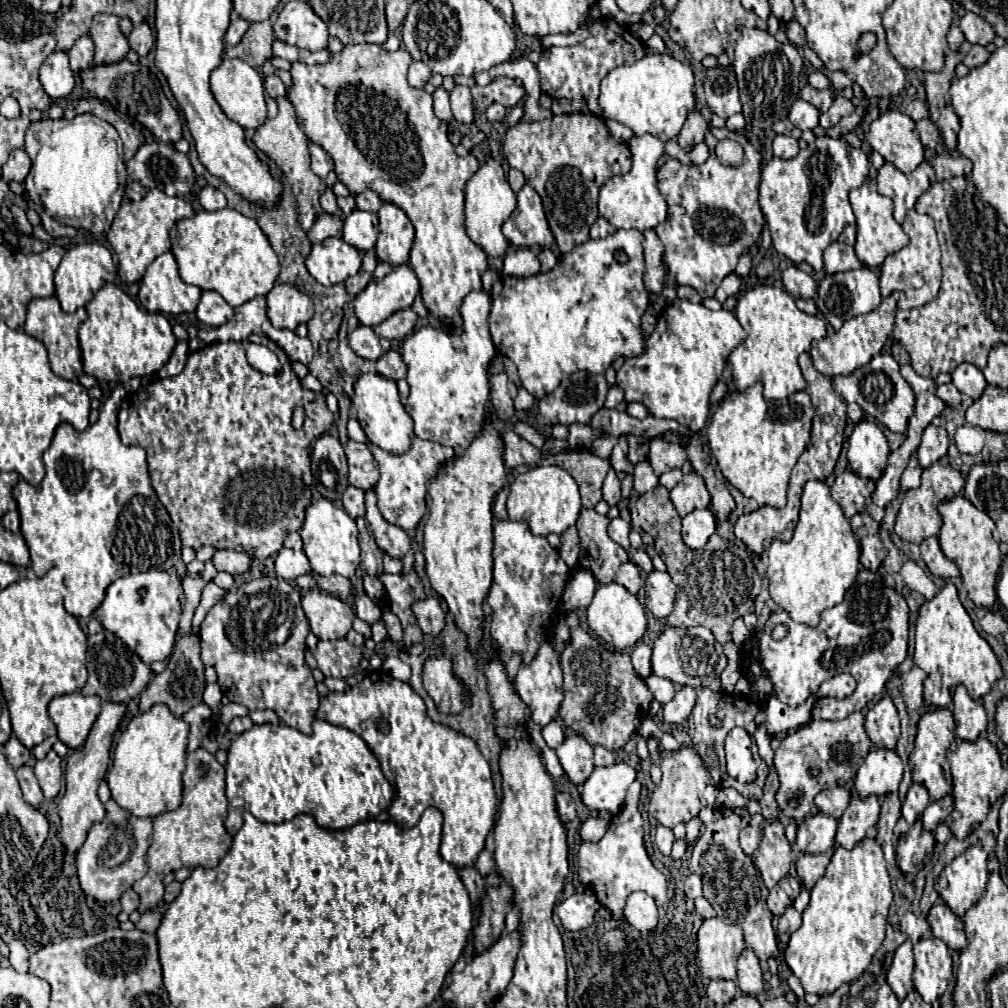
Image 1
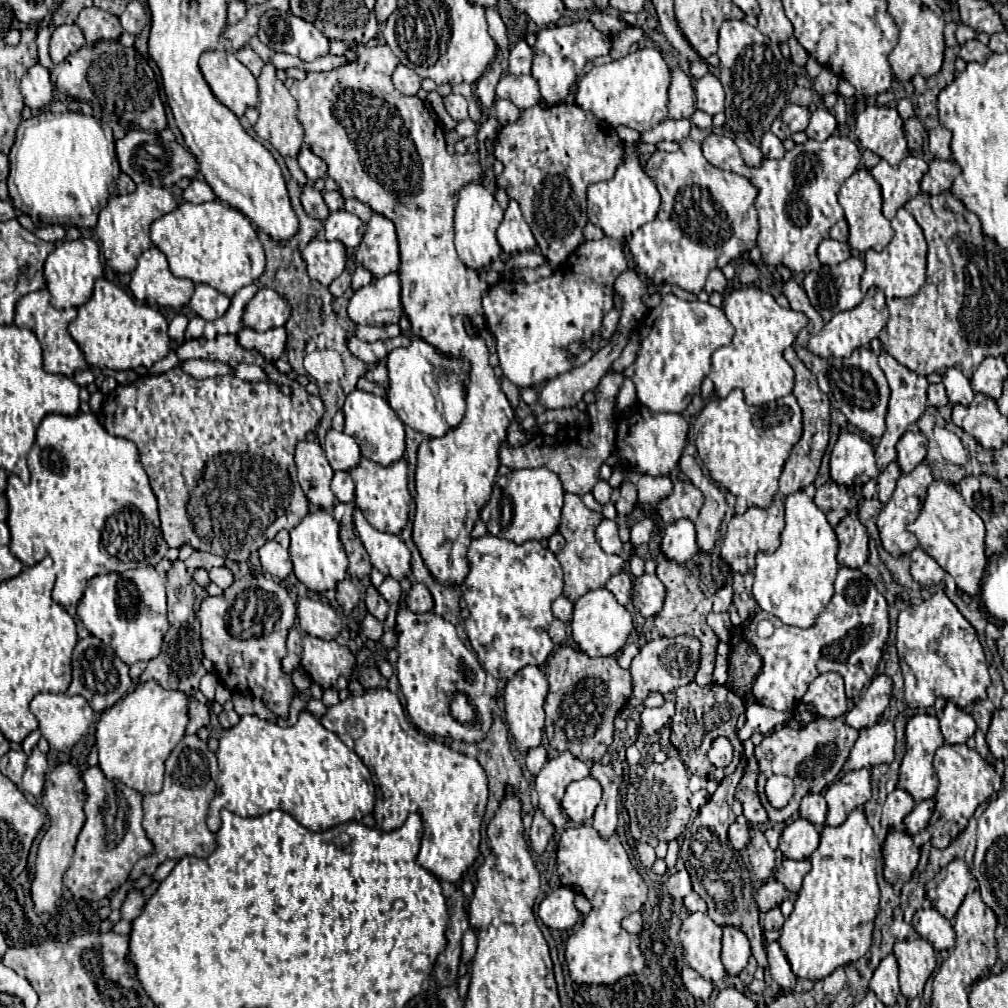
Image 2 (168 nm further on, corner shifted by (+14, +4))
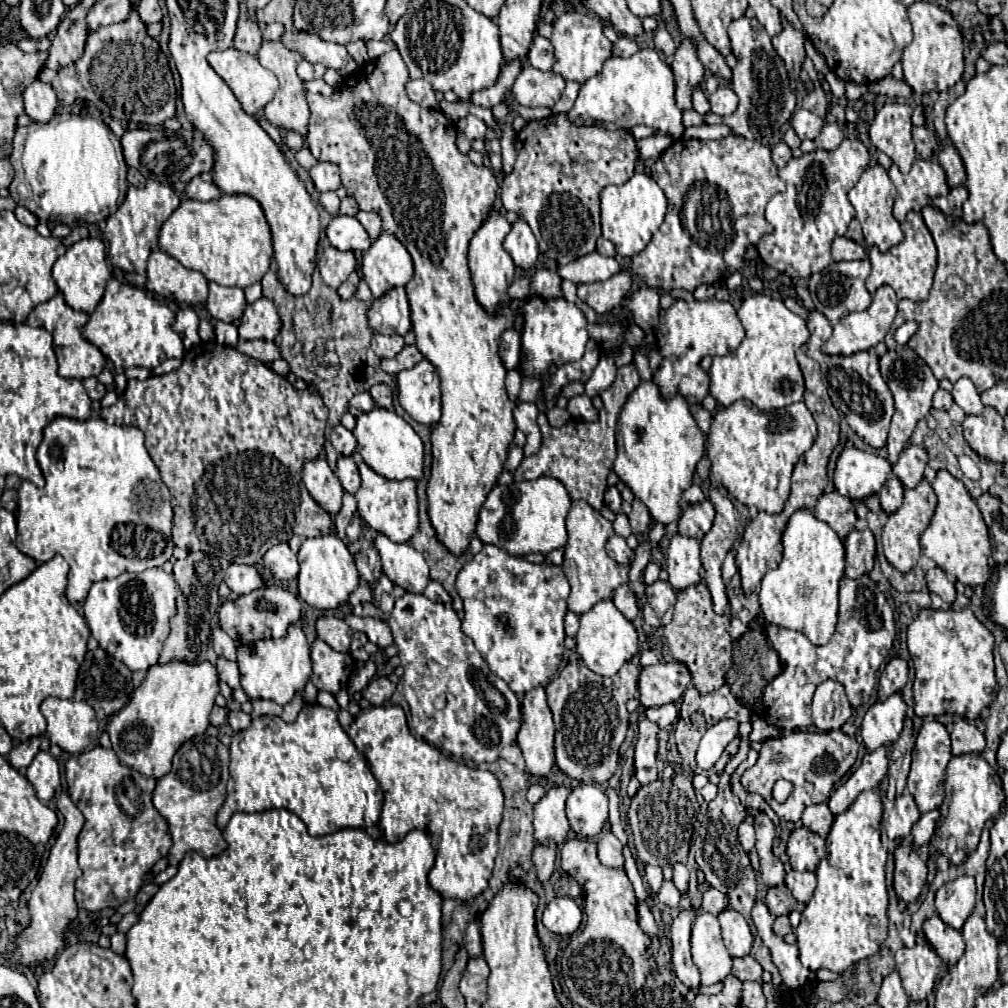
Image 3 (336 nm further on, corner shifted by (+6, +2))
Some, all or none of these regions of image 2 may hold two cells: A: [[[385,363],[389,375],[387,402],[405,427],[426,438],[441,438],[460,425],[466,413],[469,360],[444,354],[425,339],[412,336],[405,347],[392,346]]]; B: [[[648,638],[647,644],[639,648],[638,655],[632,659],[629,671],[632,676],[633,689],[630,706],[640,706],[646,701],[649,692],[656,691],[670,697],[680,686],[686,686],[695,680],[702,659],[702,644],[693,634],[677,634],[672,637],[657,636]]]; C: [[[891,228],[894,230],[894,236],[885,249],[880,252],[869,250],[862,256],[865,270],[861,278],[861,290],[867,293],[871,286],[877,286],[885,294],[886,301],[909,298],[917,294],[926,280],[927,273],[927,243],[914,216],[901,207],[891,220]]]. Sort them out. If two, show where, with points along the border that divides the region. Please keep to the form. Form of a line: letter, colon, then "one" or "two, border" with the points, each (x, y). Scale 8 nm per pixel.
A: one
B: one
C: one

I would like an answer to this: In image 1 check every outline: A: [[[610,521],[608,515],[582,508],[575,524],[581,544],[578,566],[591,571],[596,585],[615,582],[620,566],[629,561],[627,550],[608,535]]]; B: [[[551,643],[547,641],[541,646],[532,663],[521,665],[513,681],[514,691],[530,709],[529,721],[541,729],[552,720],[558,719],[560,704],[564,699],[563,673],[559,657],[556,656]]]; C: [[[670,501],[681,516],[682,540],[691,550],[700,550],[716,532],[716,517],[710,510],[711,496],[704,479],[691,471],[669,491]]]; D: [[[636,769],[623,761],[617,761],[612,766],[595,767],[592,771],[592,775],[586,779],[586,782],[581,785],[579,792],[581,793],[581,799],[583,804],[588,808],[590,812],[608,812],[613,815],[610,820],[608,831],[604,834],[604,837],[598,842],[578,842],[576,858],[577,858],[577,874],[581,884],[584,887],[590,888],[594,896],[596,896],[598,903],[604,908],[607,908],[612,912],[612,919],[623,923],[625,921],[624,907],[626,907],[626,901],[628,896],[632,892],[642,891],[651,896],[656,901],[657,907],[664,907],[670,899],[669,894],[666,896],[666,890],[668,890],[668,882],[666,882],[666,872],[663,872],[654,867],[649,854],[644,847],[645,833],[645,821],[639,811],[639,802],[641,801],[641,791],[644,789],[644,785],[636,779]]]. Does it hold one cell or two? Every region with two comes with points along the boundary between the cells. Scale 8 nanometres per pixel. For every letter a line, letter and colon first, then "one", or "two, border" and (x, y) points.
A: one
B: one
C: two, border (709, 507), (694, 509), (681, 518)
D: two, border (636, 780), (627, 788), (623, 804), (619, 811), (613, 815)

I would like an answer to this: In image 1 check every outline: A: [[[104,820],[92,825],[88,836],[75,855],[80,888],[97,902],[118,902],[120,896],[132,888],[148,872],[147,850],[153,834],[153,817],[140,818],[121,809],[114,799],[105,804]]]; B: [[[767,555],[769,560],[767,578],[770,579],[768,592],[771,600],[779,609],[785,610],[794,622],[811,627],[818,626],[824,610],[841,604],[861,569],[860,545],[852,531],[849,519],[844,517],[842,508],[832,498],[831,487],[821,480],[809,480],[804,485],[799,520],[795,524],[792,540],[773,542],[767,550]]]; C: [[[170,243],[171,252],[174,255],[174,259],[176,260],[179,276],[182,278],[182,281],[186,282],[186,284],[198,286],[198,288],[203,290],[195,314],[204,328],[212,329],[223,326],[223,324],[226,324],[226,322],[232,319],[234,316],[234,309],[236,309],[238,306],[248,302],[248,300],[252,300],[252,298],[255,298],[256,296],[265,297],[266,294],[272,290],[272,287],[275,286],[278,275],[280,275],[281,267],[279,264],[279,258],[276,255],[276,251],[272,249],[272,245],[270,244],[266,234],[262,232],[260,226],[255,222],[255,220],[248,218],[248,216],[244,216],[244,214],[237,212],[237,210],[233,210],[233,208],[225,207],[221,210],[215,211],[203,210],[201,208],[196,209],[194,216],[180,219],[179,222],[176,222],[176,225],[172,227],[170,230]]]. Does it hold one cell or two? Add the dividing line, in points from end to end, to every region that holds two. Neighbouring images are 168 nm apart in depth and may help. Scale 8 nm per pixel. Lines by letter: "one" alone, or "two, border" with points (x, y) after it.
A: one
B: one
C: two, border (203, 291), (208, 289), (215, 291), (229, 305), (235, 308)

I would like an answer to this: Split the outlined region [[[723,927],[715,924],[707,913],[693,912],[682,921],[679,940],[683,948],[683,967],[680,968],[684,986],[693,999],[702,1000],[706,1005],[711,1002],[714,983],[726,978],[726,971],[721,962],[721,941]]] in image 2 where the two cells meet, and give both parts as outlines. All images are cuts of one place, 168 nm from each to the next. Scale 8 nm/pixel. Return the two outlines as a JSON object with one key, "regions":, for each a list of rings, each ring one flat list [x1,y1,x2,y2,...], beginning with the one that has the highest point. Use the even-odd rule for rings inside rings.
{"regions":[[[690,913,679,930,683,963,713,983,726,978,721,962,722,938,723,927,715,924,707,913]],[[683,965,680,968,684,986,690,992,693,999,702,1000,706,1005,711,1002,711,995,714,988,714,983,711,980,705,980,702,975,698,974,693,968]]]}

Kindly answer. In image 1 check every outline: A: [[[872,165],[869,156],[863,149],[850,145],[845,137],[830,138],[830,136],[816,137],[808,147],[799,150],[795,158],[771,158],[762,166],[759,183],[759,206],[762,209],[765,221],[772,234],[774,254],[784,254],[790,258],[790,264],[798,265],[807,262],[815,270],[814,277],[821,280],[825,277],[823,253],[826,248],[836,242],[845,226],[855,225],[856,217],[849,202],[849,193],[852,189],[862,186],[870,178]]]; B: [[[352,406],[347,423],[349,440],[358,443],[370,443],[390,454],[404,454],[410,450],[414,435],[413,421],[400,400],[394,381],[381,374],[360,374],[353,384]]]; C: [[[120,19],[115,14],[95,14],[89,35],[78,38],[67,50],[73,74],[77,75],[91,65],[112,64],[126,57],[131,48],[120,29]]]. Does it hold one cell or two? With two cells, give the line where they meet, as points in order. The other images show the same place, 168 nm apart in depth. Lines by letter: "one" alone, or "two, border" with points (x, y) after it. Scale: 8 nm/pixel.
A: one
B: two, border (352, 409), (355, 411), (357, 422), (367, 442)
C: two, border (89, 35), (94, 44), (93, 64)

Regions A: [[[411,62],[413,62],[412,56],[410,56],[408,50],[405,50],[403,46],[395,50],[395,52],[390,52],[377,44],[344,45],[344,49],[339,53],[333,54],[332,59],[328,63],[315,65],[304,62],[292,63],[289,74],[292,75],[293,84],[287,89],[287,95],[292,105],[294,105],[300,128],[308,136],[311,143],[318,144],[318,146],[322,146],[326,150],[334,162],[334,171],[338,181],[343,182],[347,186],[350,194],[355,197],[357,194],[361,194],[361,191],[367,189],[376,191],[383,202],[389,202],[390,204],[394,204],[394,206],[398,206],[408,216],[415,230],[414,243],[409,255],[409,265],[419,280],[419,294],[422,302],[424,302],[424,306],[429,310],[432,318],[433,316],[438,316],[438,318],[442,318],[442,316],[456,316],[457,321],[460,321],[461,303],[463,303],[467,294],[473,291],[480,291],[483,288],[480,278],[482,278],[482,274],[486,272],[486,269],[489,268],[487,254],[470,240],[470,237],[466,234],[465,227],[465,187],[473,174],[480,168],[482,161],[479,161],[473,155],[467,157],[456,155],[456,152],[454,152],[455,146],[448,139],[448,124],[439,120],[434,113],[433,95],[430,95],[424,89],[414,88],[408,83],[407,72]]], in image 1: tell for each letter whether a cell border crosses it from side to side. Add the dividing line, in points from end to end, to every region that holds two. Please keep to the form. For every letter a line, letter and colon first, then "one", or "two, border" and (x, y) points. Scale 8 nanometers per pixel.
A: one

